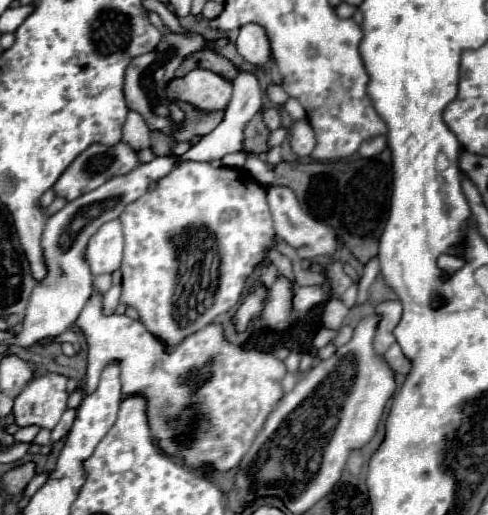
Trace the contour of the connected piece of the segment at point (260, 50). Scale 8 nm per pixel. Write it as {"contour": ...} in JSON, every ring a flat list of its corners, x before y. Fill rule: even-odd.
{"contour":[[247,23,239,29,239,35,235,39,235,47,237,47,239,55,257,69,263,69,271,59,267,35,265,35,263,27,259,27,255,23]]}

